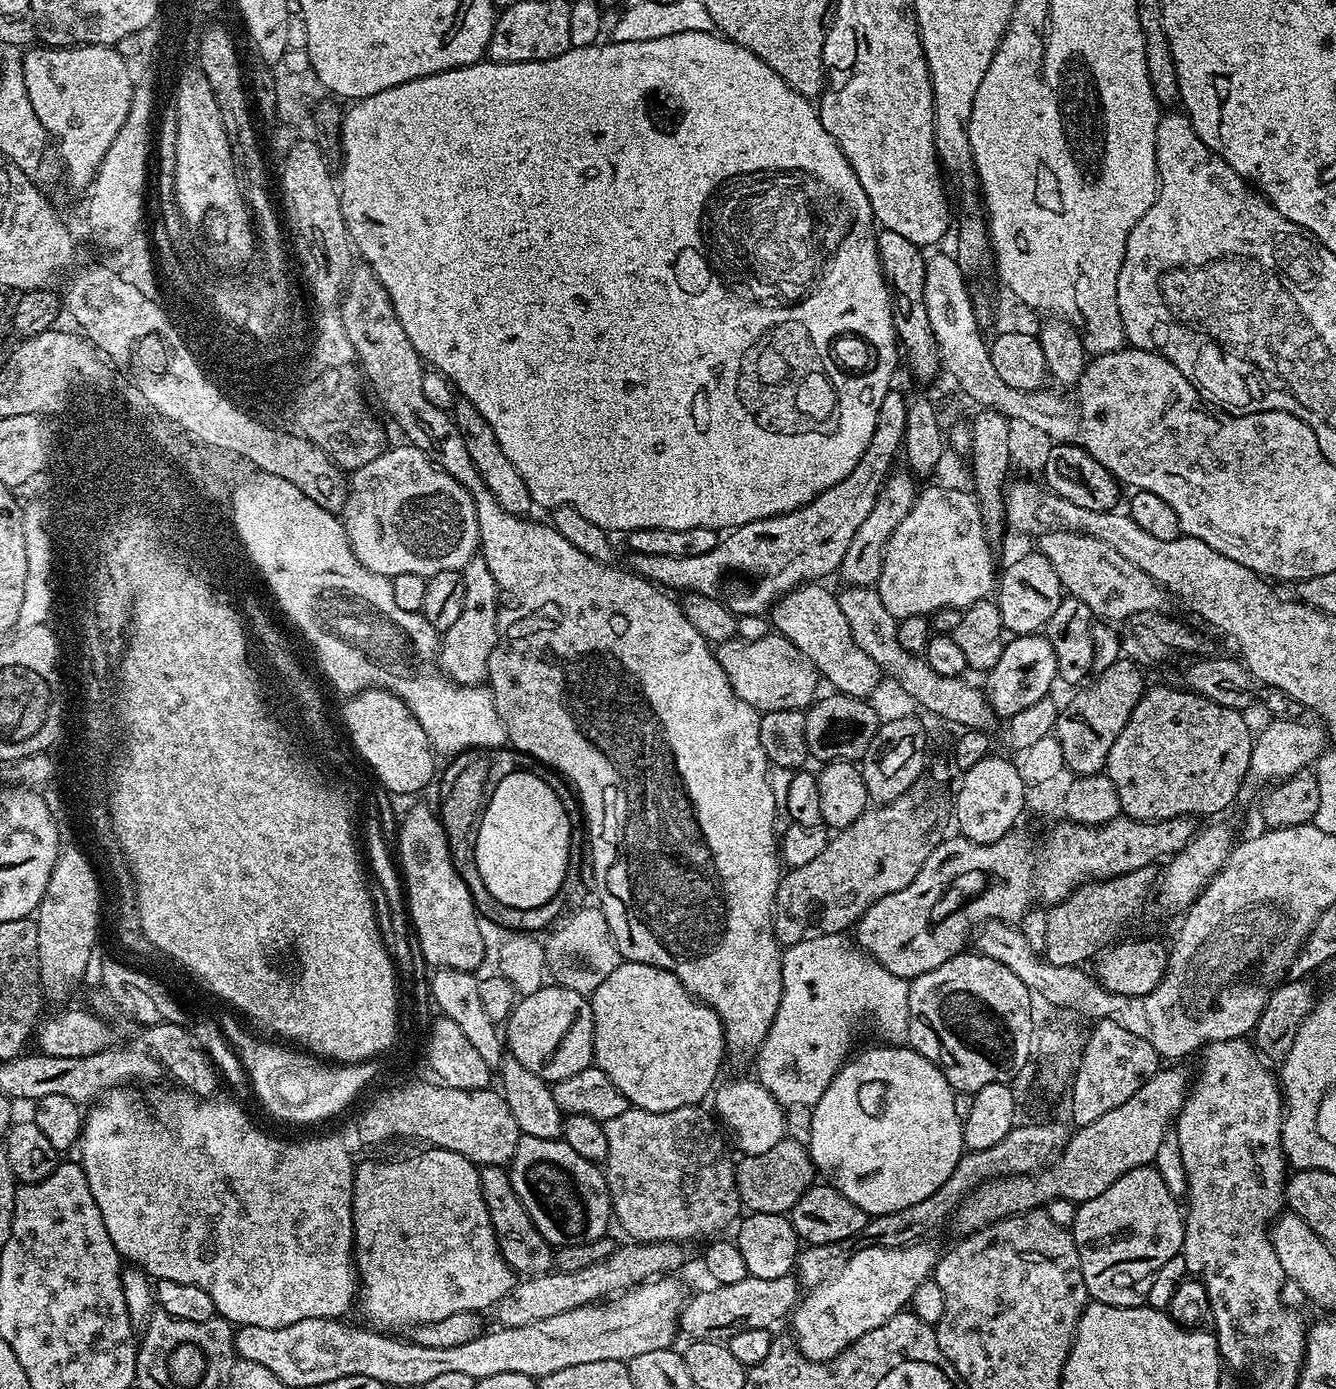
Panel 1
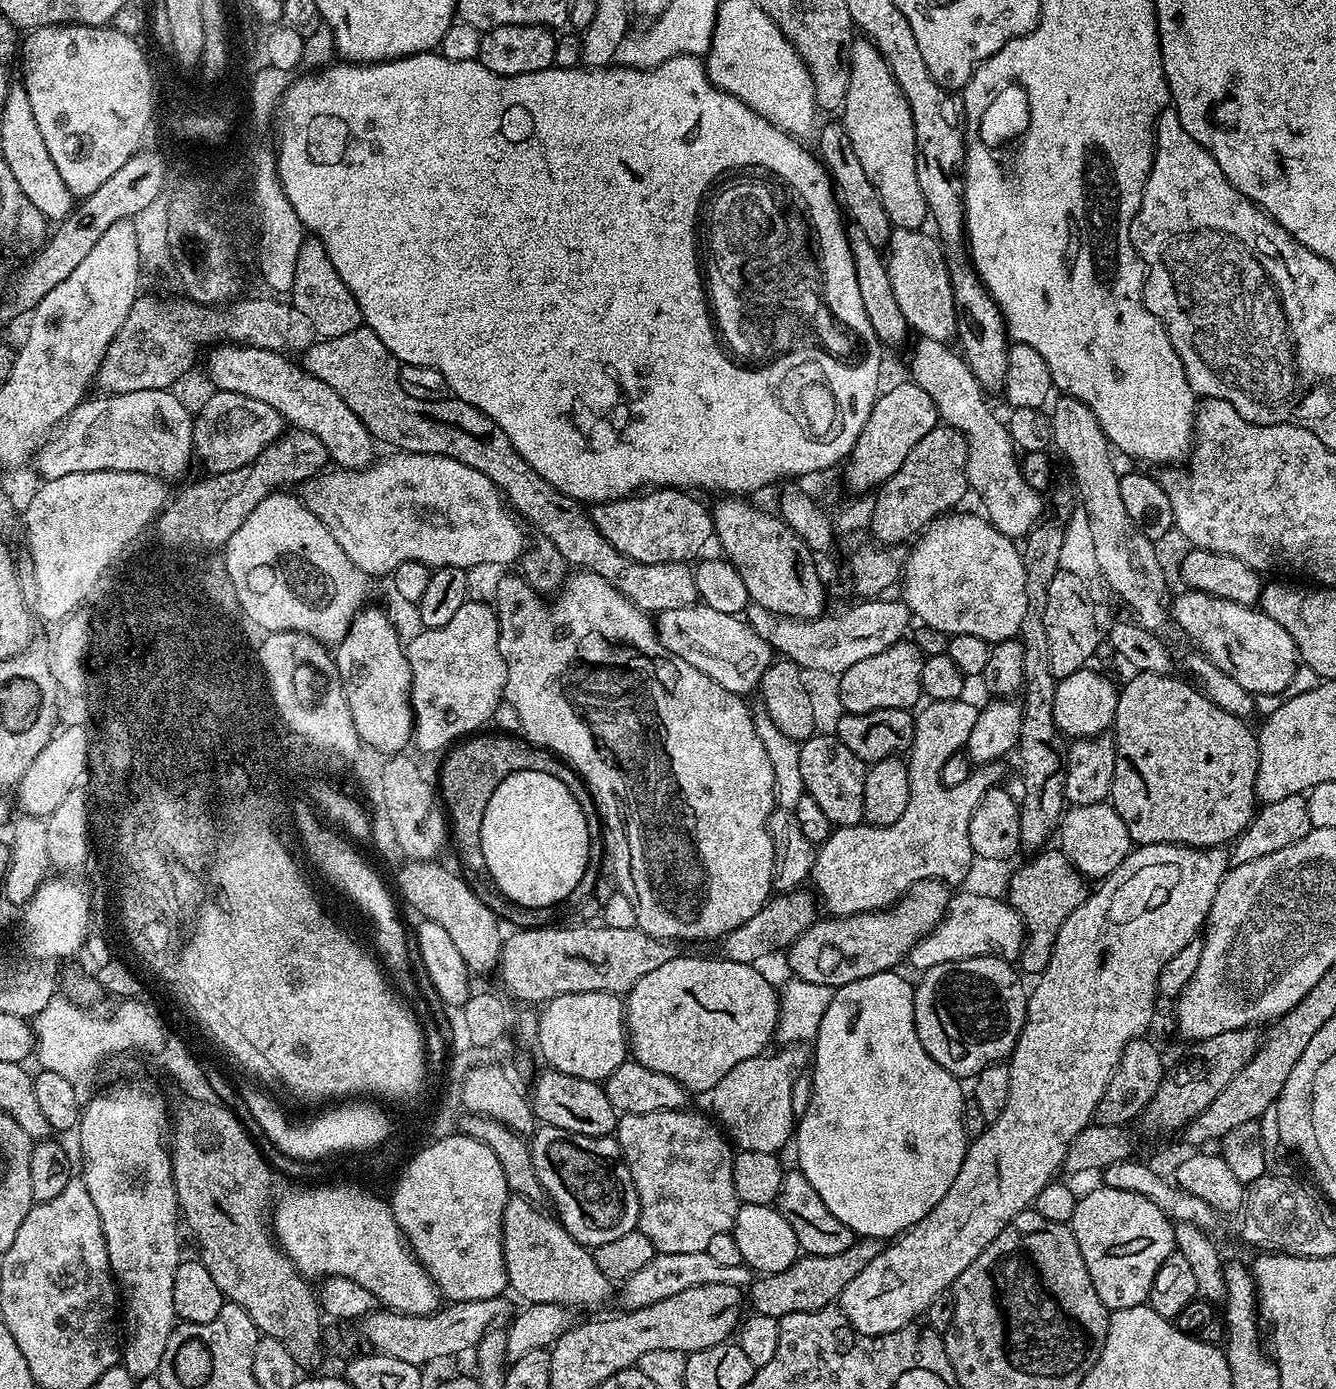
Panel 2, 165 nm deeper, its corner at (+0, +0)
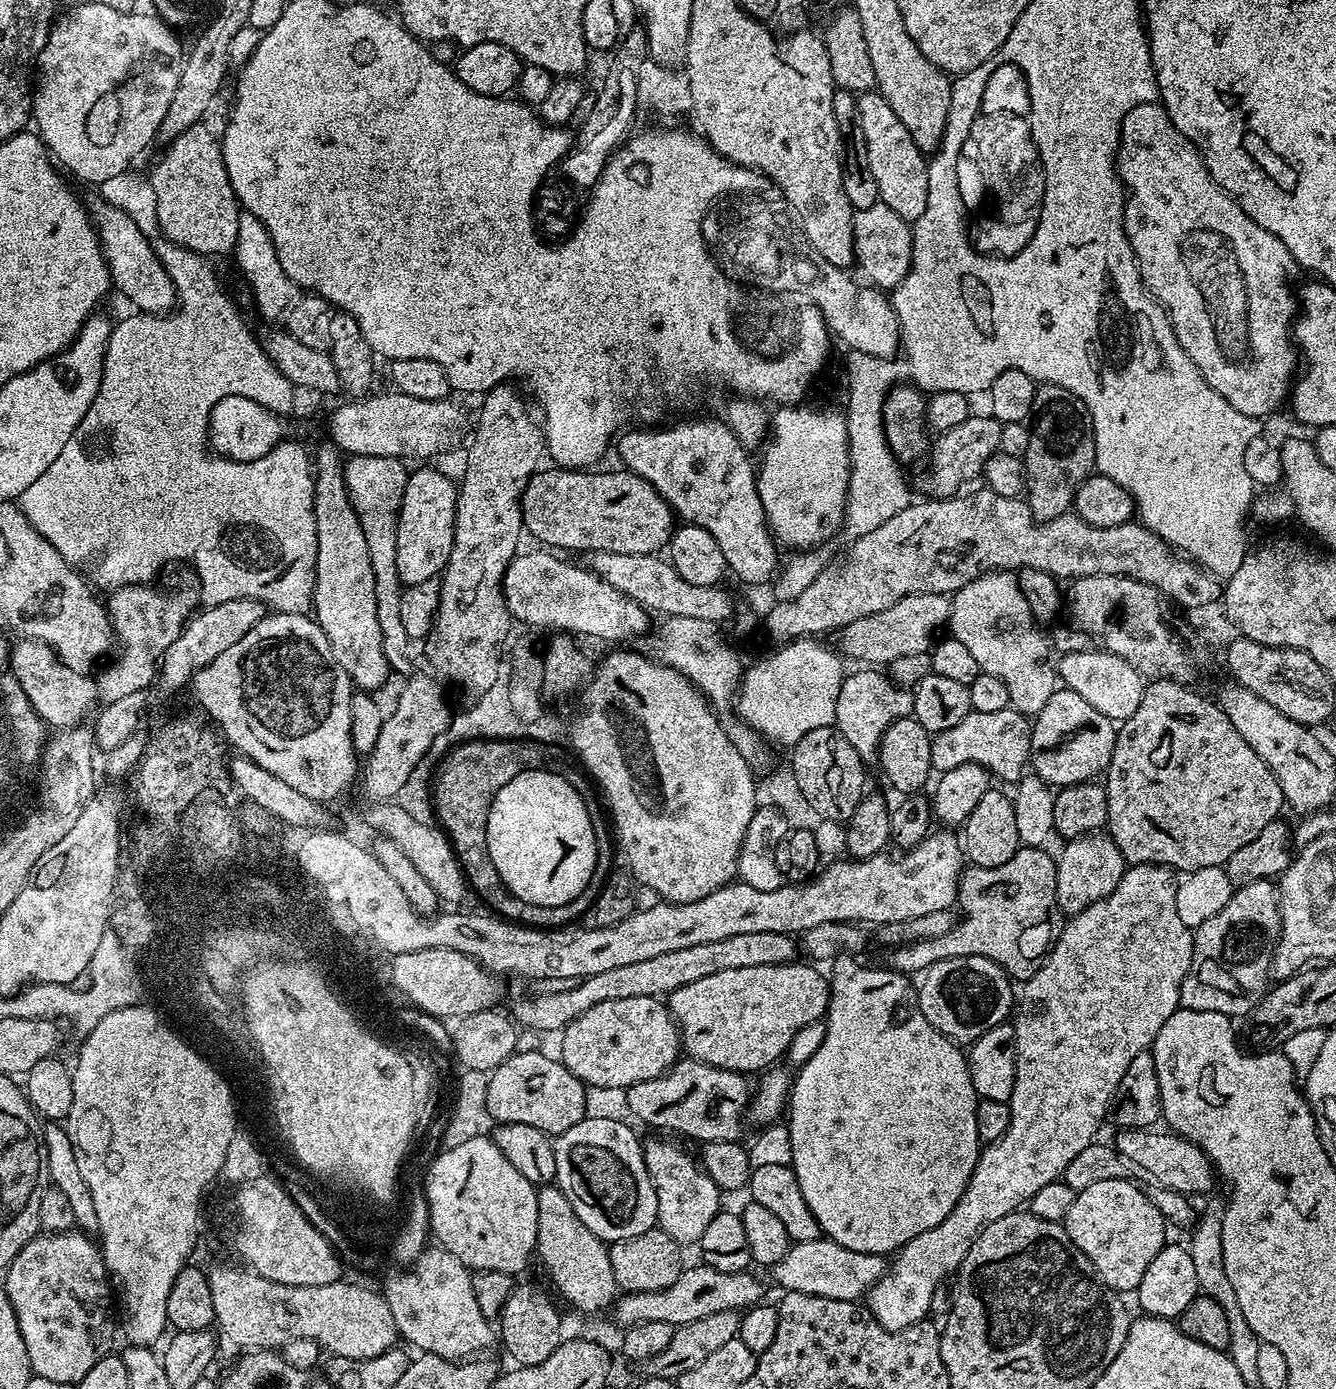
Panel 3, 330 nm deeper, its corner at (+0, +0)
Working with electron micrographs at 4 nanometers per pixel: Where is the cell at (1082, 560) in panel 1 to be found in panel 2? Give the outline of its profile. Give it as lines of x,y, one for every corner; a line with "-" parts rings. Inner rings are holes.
1184,590
1180,597
1173,599
1170,604
1170,616
1176,624
1193,640
1195,647
1207,656
1218,670
1230,674
1247,692
1264,696
1272,696
1275,692
1287,693
1288,687
1292,684
1292,679
1296,676
1296,664
1298,668
1298,653
1296,643
1286,634
1274,618
1270,618
1265,612
1260,611
1259,607
1230,602
1222,598
1214,598
1205,592
1193,592

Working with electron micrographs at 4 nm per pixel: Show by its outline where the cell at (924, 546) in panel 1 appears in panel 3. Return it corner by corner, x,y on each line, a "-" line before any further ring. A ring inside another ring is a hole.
993,570
983,572
974,582
962,586
957,592
951,593
952,609
948,615
946,625
951,639
970,646
970,654
978,661
981,672
990,674
1006,686
1008,703
1022,715
1035,718
1046,706
1050,694
1054,694
1058,687
1057,669
1054,660
1048,657
1050,640
1043,632
1034,613
1030,610
1030,602
1026,602
1026,594
1022,594
1017,573
1012,570

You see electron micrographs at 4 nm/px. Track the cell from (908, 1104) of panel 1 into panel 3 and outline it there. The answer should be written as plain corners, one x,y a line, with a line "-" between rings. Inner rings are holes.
891,967
876,968
873,972
848,972
841,980
832,980
830,999
826,1013
826,1034
822,1046
819,1046
806,1063
799,1065
791,1081
791,1092
786,1105
786,1125
790,1134
790,1145
793,1146
791,1167
798,1178
798,1186
802,1186
802,1198
818,1218
821,1233
827,1239
846,1246
846,1250
858,1250
862,1254
884,1256
903,1248
910,1238
918,1238
926,1230
938,1226
950,1210
962,1198
970,1178
974,1174
974,1166
982,1151
982,1141
978,1134
978,1118
976,1117
977,1095
974,1082
970,1078
968,1058
965,1049
955,1040
946,1038
930,1022
926,1022
926,1014
920,1009
920,997
914,984
911,984
905,973

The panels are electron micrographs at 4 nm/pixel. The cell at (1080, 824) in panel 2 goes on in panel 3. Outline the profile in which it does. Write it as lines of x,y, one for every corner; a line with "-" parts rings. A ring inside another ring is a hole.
1088,833
1067,841
1056,858
1056,904
1061,913
1073,916
1088,905
1108,897
1127,872
1128,865
1121,851
1107,833

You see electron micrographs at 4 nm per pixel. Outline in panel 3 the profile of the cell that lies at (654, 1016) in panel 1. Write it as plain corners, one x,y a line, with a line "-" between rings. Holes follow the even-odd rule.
800,963
775,964
774,966
742,966
742,970
718,970
718,974
710,974
710,978
698,978
698,982
690,982
690,986
682,986
670,993
666,998
666,1003
668,1011
672,1013
673,1020
676,1021
676,1027
680,1029
680,1042
683,1051
693,1060
700,1060
704,1064
725,1068
731,1072
743,1072
745,1074
756,1072
755,1074
760,1074
767,1069
771,1069
779,1061
776,1059
779,1056
783,1057
787,1053
794,1034
804,1026
809,1026
815,1020
821,1019
828,1010
828,1001
830,999
829,981
827,979
824,981
824,976
818,969
811,968
811,966
816,966
811,963
808,963
809,965

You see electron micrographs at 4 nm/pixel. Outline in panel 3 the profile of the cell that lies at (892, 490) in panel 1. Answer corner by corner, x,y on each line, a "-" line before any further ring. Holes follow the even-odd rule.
970,414
961,425
939,433
930,448
928,474
920,484
924,494
937,499
947,499
957,495
972,480
978,480
983,475
986,459
1001,447
1003,427
1000,421
990,414

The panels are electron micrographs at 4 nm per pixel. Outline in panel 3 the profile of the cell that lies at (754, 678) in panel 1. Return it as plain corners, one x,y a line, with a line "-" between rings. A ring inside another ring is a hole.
521,551
519,554
513,556
512,561
508,564
507,570
504,571
504,597
506,598
506,606
510,610
513,621
520,623
521,620
522,623
529,624
532,628
556,628
552,630
561,630
566,634
579,634
581,637
597,636
600,640
624,640
627,636
640,636
647,630
650,613
648,609
642,607
639,602
631,600
626,594
622,594
618,590
614,590
614,586
610,586
610,582
606,582
600,576
595,576
592,572
589,572
587,568
583,566
577,566
577,568
575,568
574,565
567,564
564,560
559,560
559,558
556,557
559,555
556,555
553,551
540,551
544,552

